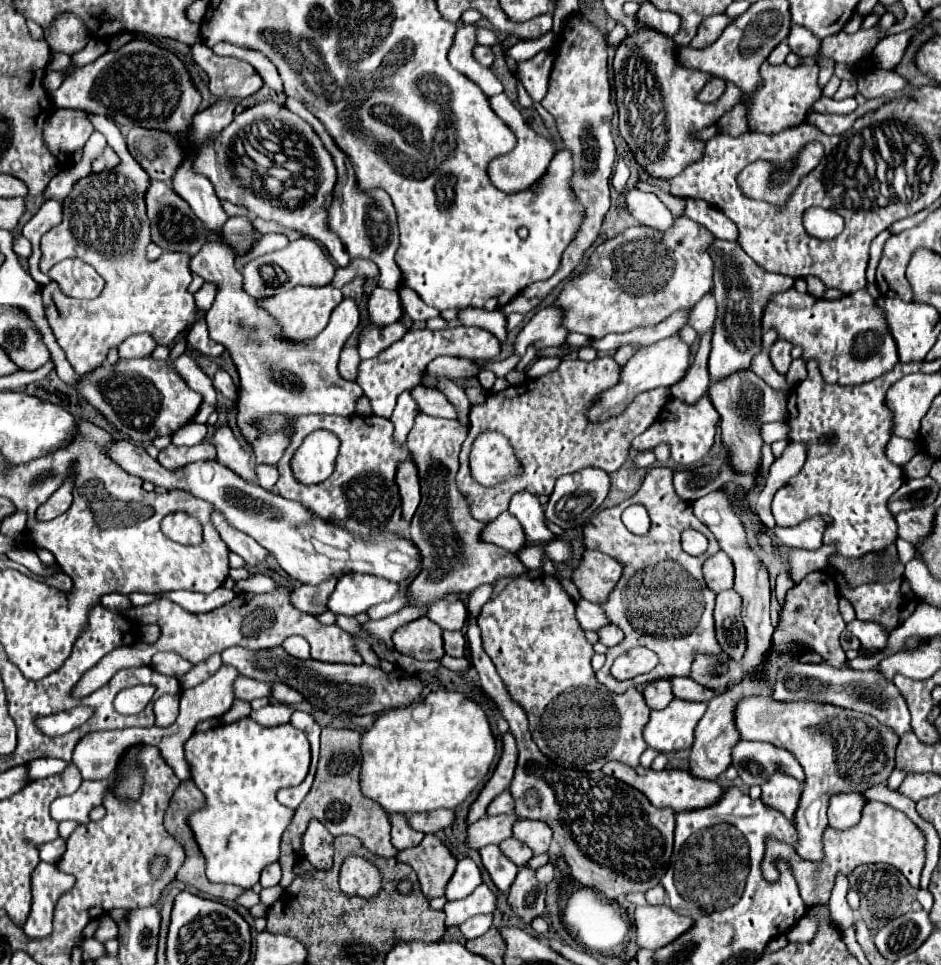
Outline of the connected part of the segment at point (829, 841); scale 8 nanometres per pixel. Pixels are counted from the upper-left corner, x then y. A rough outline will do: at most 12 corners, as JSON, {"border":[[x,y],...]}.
{"border":[[866,802],[852,830],[822,834],[808,862],[784,842],[808,908],[826,904],[838,872],[896,866],[918,888],[924,834],[900,810]]}

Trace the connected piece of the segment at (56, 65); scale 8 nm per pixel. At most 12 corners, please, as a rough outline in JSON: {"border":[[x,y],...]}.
{"border":[[52,52],[48,68],[68,70],[70,58],[62,52]]}

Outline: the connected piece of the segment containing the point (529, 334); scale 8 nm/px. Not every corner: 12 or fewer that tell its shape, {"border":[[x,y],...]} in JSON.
{"border":[[538,310],[520,330],[514,356],[534,348],[560,346],[566,330],[560,310]]}

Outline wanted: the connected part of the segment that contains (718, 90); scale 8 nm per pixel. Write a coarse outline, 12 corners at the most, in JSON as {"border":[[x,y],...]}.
{"border":[[714,78],[698,94],[702,102],[716,102],[724,92],[724,82]]}

